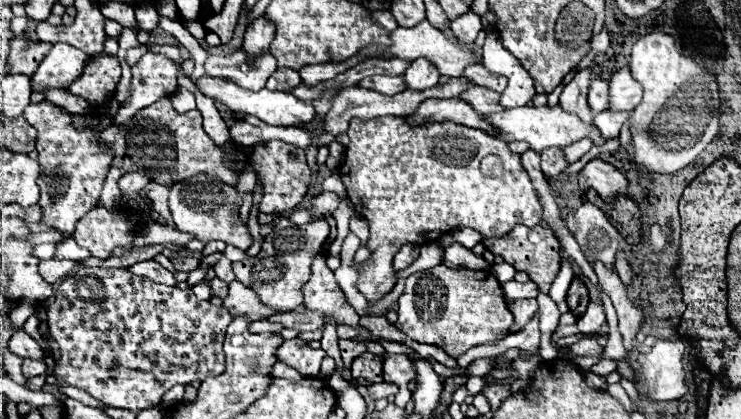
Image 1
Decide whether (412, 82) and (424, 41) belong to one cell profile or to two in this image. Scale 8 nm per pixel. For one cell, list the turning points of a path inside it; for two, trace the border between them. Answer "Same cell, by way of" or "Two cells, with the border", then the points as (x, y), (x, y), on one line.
Two cells, with the border (412, 62), (415, 59), (420, 58), (428, 59), (431, 63), (433, 63), (435, 67), (437, 67), (437, 69), (441, 72), (442, 76)

